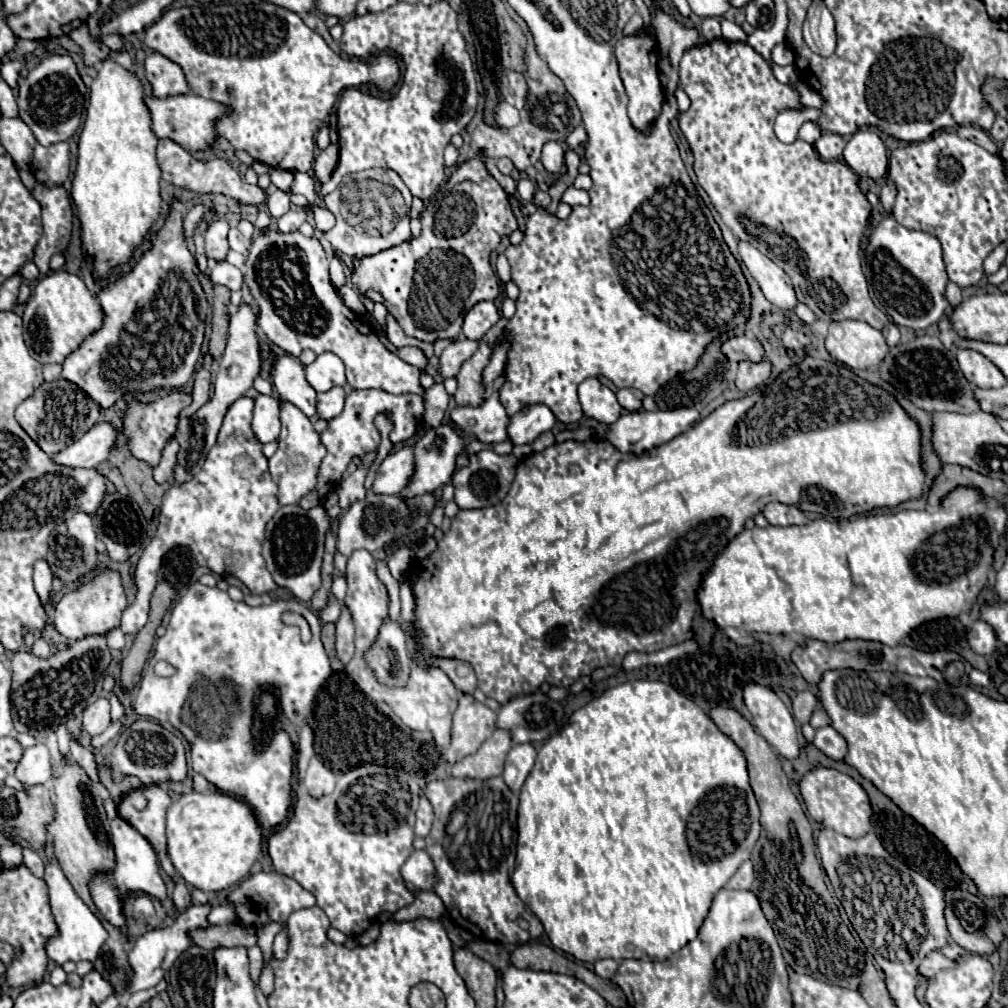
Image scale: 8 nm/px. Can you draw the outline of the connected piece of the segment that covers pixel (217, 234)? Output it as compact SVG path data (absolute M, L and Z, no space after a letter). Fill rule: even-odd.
M216 219L208 225L206 231L206 255L216 261L224 261L230 247L228 247L228 223L224 219Z

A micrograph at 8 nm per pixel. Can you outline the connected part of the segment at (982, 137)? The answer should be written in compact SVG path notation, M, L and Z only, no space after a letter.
M968 125L968 127L960 127L958 129L958 135L962 137L962 139L970 139L970 141L976 141L976 145L980 145L980 147L984 147L986 151L990 151L990 153L998 153L998 147L996 147L996 143L988 137L988 133L984 131L984 129L980 129L980 127L972 127L972 125Z

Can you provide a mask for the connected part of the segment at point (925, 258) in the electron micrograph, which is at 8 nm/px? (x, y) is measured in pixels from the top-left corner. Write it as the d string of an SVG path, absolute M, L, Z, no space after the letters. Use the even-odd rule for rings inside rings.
M884 217L872 229L870 243L866 247L866 263L872 269L870 285L874 295L896 325L920 331L944 317L948 309L948 301L944 297L948 275L942 261L940 241L934 235L910 231L896 219Z

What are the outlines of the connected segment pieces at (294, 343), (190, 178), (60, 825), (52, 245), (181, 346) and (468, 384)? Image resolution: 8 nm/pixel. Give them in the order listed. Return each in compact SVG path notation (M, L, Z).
M274 229L256 235L246 255L244 281L260 311L258 325L268 339L288 355L300 357L304 349L312 349L314 353L332 351L344 361L346 379L352 389L424 395L424 387L420 385L422 371L390 353L382 345L378 333L372 333L372 329L342 303L328 275L326 251L316 237L310 239L298 231L278 233Z
M170 139L158 141L156 157L158 157L160 171L162 171L162 179L170 181L178 187L192 189L196 193L224 193L224 195L236 199L238 203L246 203L246 205L258 205L266 199L264 191L258 185L246 185L242 181L242 177L238 175L238 171L234 171L224 159L214 159L214 161L206 161L206 163L196 161L188 151L184 151L178 143L174 143Z
M76 763L62 765L60 775L54 779L54 795L56 795L56 817L48 825L48 833L54 843L56 859L78 893L78 897L102 919L100 911L96 909L92 895L90 895L90 881L96 873L104 873L104 869L112 869L114 853L112 853L112 833L110 833L110 821L106 819L102 803L96 801L92 795L90 779Z
M36 181L34 189L30 191L32 197L42 207L43 233L34 251L34 263L40 269L42 275L50 273L50 257L56 253L64 253L72 235L72 203L70 193L64 189L64 185L40 185Z
M172 197L170 217L150 239L152 241L150 249L142 253L142 257L136 261L136 265L130 271L122 273L118 279L108 281L104 287L100 287L98 301L104 309L104 327L92 333L62 363L64 367L62 377L76 383L80 389L84 389L104 409L112 407L118 399L122 399L128 393L180 389L194 375L194 367L200 357L200 347L204 339L204 321L206 321L208 301L198 279L198 273L200 273L198 267L196 267L196 285L194 285L196 261L186 247L186 235L182 227L184 213L186 213L186 205L180 201L180 197Z
M501 316L499 321L485 334L478 351L464 361L462 369L458 371L456 379L458 379L458 391L456 391L456 403L458 405L468 405L468 407L476 407L484 403L484 383L482 383L482 371L484 367L490 363L490 355L492 355L492 345L497 337L502 333L508 324L506 318Z

